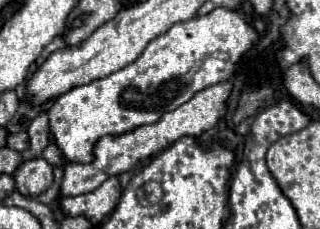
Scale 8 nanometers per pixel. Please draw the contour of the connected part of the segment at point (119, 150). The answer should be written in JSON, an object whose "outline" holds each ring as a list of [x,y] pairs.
{"outline":[[[221,82],[221,84],[209,86],[201,92],[197,92],[189,102],[185,102],[177,110],[163,114],[161,120],[155,122],[153,126],[141,126],[141,130],[133,130],[133,134],[101,138],[101,142],[97,142],[97,146],[95,146],[95,160],[91,164],[81,166],[75,162],[67,162],[67,166],[63,170],[59,198],[93,192],[97,186],[101,186],[101,182],[107,180],[107,176],[119,176],[119,174],[131,170],[139,160],[159,154],[161,150],[165,150],[167,146],[177,142],[179,138],[183,138],[183,136],[195,136],[197,138],[203,132],[211,130],[227,110],[227,100],[229,100],[231,88],[233,88],[231,82]]]}

